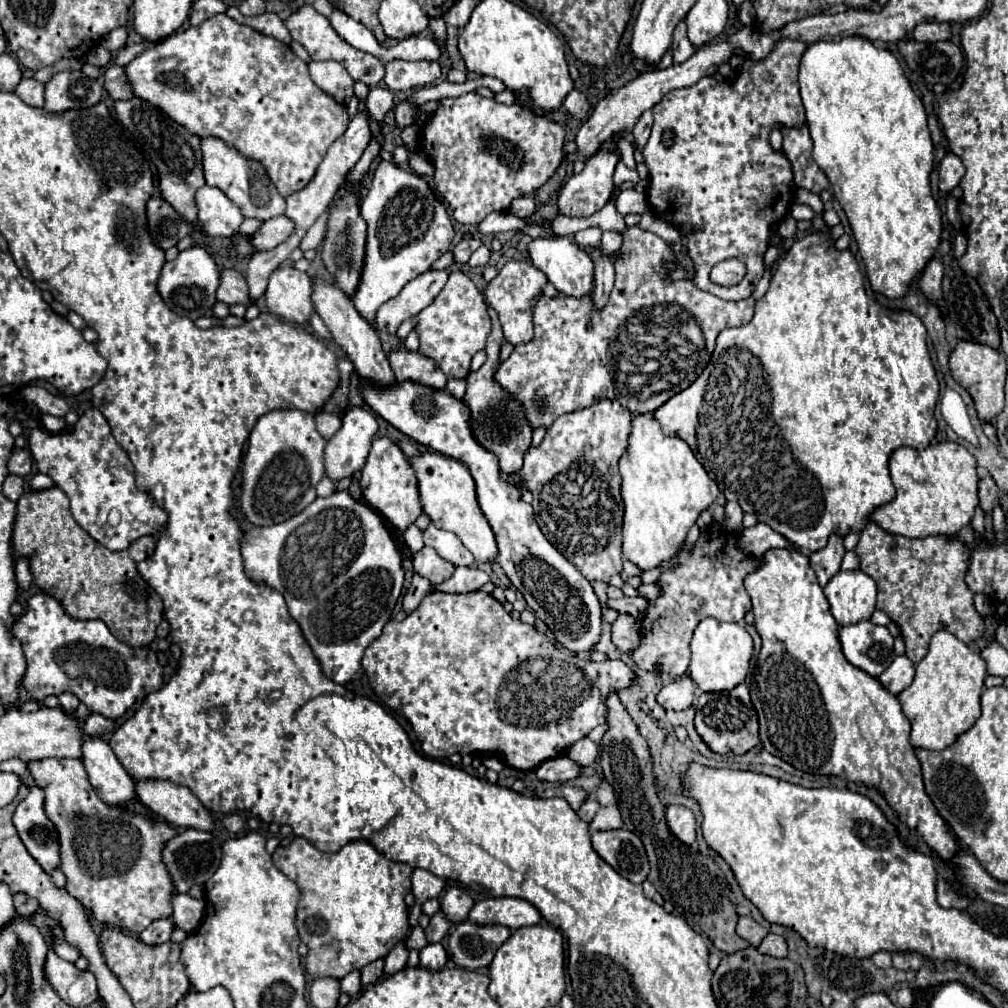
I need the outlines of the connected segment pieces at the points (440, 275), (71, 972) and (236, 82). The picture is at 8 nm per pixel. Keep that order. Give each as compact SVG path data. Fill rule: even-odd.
M427 271L415 277L411 283L407 283L397 297L389 299L379 307L377 319L381 329L395 334L403 321L425 309L437 297L437 293L447 283L447 277L449 277L447 271Z
M49 949L45 959L45 979L71 1007L85 1007L99 999L95 977L89 971L79 971L73 963L63 961L53 949Z
M213 15L201 25L177 31L163 43L145 49L125 65L125 75L139 99L159 107L175 123L199 137L219 137L245 157L261 161L283 197L303 189L311 181L329 145L341 137L349 125L347 107L315 87L307 63L299 57L295 61L295 53L289 45L239 25L227 15Z

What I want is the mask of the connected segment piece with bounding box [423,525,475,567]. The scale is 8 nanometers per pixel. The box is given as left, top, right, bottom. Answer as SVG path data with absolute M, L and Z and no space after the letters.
M429 525L427 531L423 533L423 539L425 539L425 545L433 547L439 557L453 563L455 567L457 565L469 567L469 565L475 563L471 551L461 543L461 539L455 533L449 533L449 531L437 529L435 525Z

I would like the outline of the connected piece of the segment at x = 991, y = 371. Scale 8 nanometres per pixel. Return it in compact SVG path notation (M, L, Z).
M959 341L949 357L949 369L953 379L969 391L969 395L975 401L975 409L979 413L981 421L995 423L999 411L1003 409L1003 385L1007 377L1007 363L1001 353L997 353L993 347L977 343L977 341Z

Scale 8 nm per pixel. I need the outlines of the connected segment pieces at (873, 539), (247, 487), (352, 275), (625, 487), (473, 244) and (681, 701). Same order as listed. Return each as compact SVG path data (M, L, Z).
M867 523L859 533L859 543L855 553L861 561L861 569L871 575L877 583L877 609L885 611L899 627L907 645L907 657L913 663L919 663L927 655L927 647L931 635L945 629L953 633L957 639L971 643L983 635L983 619L973 607L973 593L965 585L965 573L969 565L969 551L959 541L949 541L947 537L925 537L925 539L907 539L901 535L891 535L877 527L875 523Z
M269 411L255 423L243 459L241 513L255 527L283 523L315 501L315 485L323 479L325 439L315 429L315 417L305 411Z
M347 195L345 201L339 201L335 209L331 211L329 217L329 227L323 243L323 263L327 271L335 277L337 285L343 287L343 291L351 297L351 291L355 291L355 283L359 283L359 267L363 267L363 247L365 247L365 229L367 225L363 223L359 215L359 205L357 205L357 195Z
M633 415L631 421L631 435L629 445L619 459L619 473L621 473L621 497L625 503L625 517L623 517L623 557L635 563L639 569L653 569L663 559L671 559L677 553L681 543L687 537L689 527L697 521L699 513L705 511L719 495L719 487L715 481L709 479L703 465L693 455L691 447L679 437L663 435L659 421L653 415Z
M463 239L463 241L459 241L453 249L451 249L451 253L453 253L453 261L455 263L467 263L467 259L471 257L471 253L477 249L481 245L481 239Z
M681 677L681 679L665 685L657 695L659 705L665 709L673 709L673 711L683 711L683 709L693 707L695 699L697 699L695 685L689 677Z

